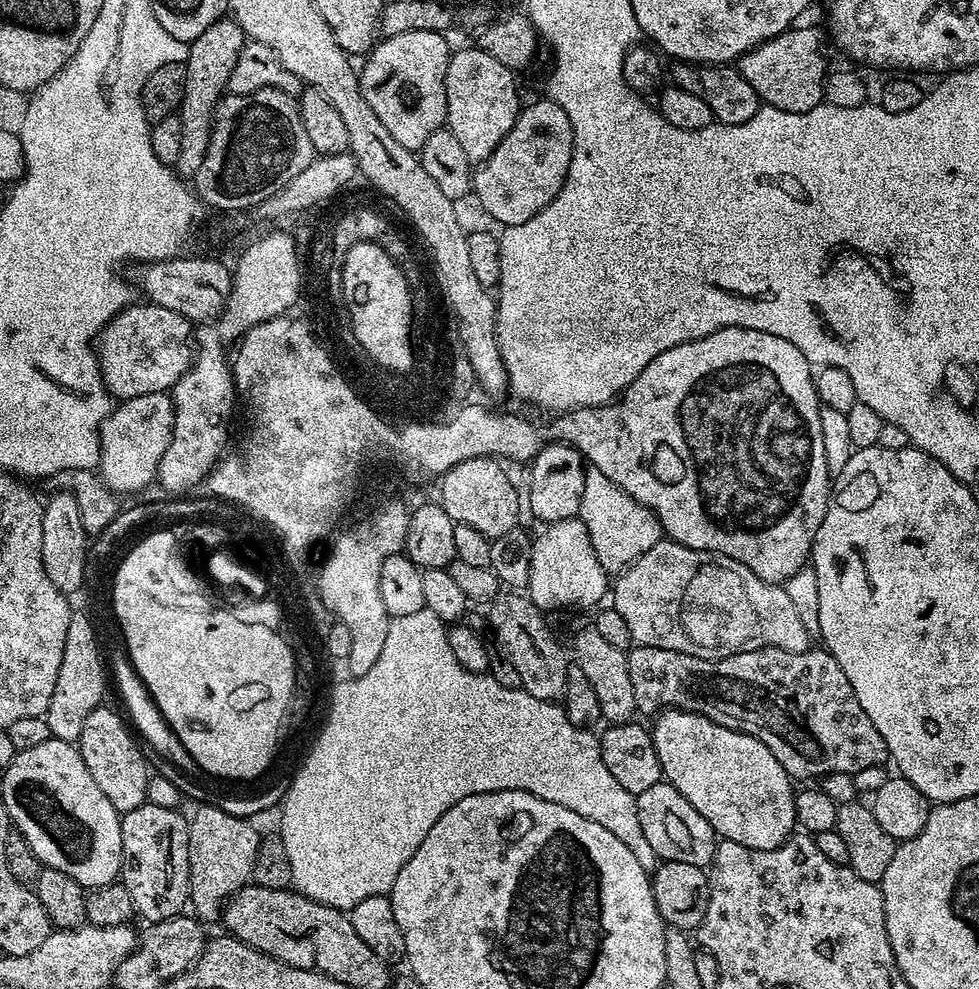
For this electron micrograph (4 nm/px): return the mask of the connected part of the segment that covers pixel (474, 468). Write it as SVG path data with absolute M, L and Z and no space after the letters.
M475 456L466 462L458 462L439 477L440 497L438 503L458 524L474 526L481 534L495 538L517 527L522 512L522 496L516 493L512 480L508 477L505 465L499 459L490 456Z

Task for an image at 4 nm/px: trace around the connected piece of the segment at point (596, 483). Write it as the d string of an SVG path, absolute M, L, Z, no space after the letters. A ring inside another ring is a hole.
M595 470L586 471L586 486L578 519L590 534L598 562L609 574L623 572L662 538L660 520L656 513L642 506L614 482L610 482L606 474Z

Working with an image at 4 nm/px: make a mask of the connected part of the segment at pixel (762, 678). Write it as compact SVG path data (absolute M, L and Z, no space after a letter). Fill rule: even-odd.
M636 646L628 652L630 682L634 685L636 711L640 714L643 714L643 712L659 714L670 708L680 708L684 712L697 712L699 716L710 718L710 722L718 722L718 726L726 726L730 730L750 734L754 738L758 738L758 742L762 742L762 746L766 746L766 750L770 750L770 754L774 754L774 758L778 758L782 770L786 770L786 774L796 782L808 782L811 781L808 780L811 776L819 778L831 772L850 772L855 774L858 770L866 770L866 766L883 765L889 759L889 754L882 734L878 734L878 730L874 730L874 722L870 722L870 718L866 718L866 710L862 710L862 702L858 702L858 698L854 694L854 686L850 686L850 678L846 678L842 666L838 666L838 662L828 651L819 651L791 652L781 648L759 648L742 654L734 654L730 658L707 660L706 658L694 658L690 654L682 654L674 650L662 650L654 646Z

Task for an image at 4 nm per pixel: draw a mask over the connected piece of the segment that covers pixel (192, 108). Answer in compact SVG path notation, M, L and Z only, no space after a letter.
M221 18L206 26L206 30L202 30L202 34L198 34L198 38L188 45L188 58L184 64L184 93L178 109L182 150L174 165L176 175L181 178L194 178L206 158L216 103L225 95L230 70L234 70L234 62L238 62L238 54L244 49L245 43L244 31L235 19Z

